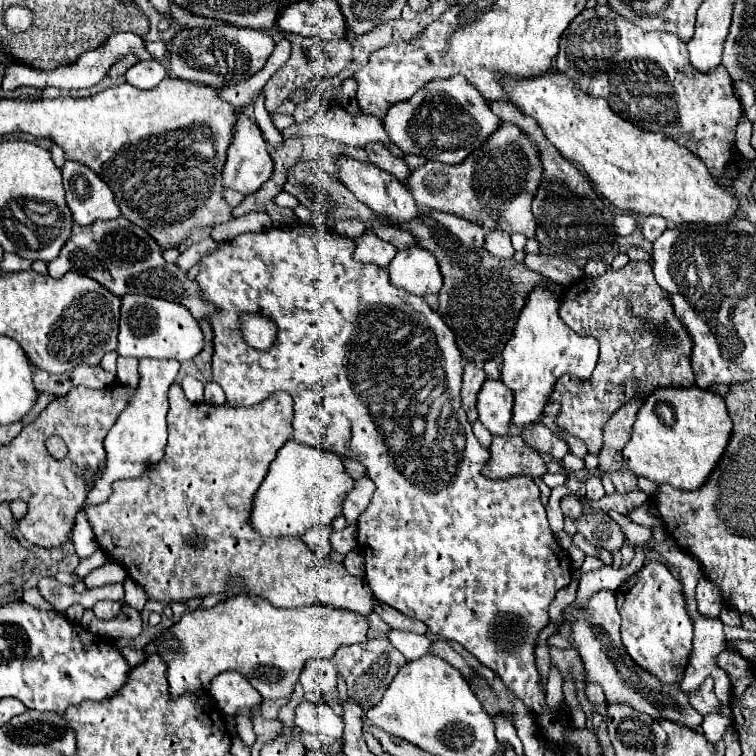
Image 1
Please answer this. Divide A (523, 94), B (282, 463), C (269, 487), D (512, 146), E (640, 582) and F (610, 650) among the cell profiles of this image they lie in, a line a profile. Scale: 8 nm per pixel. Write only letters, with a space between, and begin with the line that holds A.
A
B C
D
E
F

